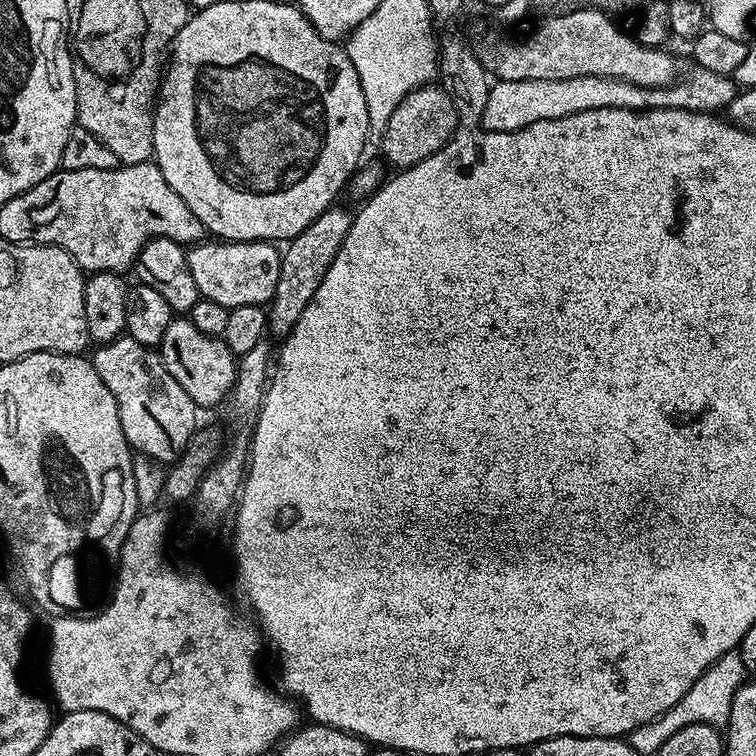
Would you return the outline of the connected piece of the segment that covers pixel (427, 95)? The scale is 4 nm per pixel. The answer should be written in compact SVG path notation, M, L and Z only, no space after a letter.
M425 86L408 92L406 98L398 102L398 110L390 114L390 122L383 136L379 137L380 152L385 156L383 159L389 165L392 163L393 169L412 168L435 152L441 152L458 131L461 121L456 113L456 104L451 100L453 97L447 91L444 93L442 89L432 87L436 86Z

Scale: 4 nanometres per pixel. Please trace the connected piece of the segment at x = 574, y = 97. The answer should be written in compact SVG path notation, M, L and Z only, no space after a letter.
M693 71L692 80L687 78L668 88L643 88L618 78L562 78L561 80L496 80L484 100L479 123L485 132L513 132L534 122L566 118L582 110L599 108L681 108L691 112L719 113L738 94L738 85L732 76L715 76L709 72Z

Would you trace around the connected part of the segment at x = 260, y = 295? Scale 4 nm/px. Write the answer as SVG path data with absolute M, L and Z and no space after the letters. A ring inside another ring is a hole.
M212 238L191 245L186 255L190 274L194 274L194 286L198 286L203 299L218 302L229 310L238 306L267 306L272 303L274 290L278 290L278 270L282 255L275 243L267 240L221 242Z

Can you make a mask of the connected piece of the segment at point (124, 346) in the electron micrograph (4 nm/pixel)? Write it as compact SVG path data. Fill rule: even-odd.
M119 336L109 344L99 345L95 351L90 356L92 365L118 402L118 418L128 447L164 466L171 465L184 453L184 447L197 431L198 405L174 378L170 378L170 370L166 370L160 360L159 351L142 346L142 342L134 342L132 336Z

